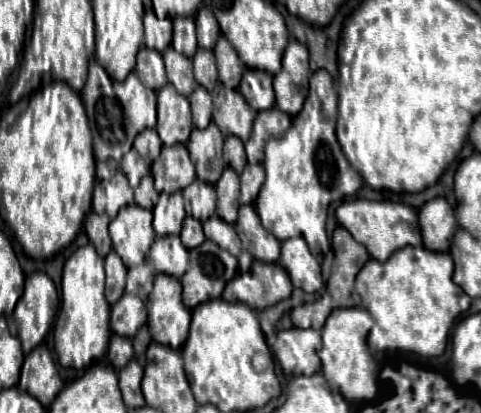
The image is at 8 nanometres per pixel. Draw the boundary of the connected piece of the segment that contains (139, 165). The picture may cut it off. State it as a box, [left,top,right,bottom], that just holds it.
[120,149,150,187]

